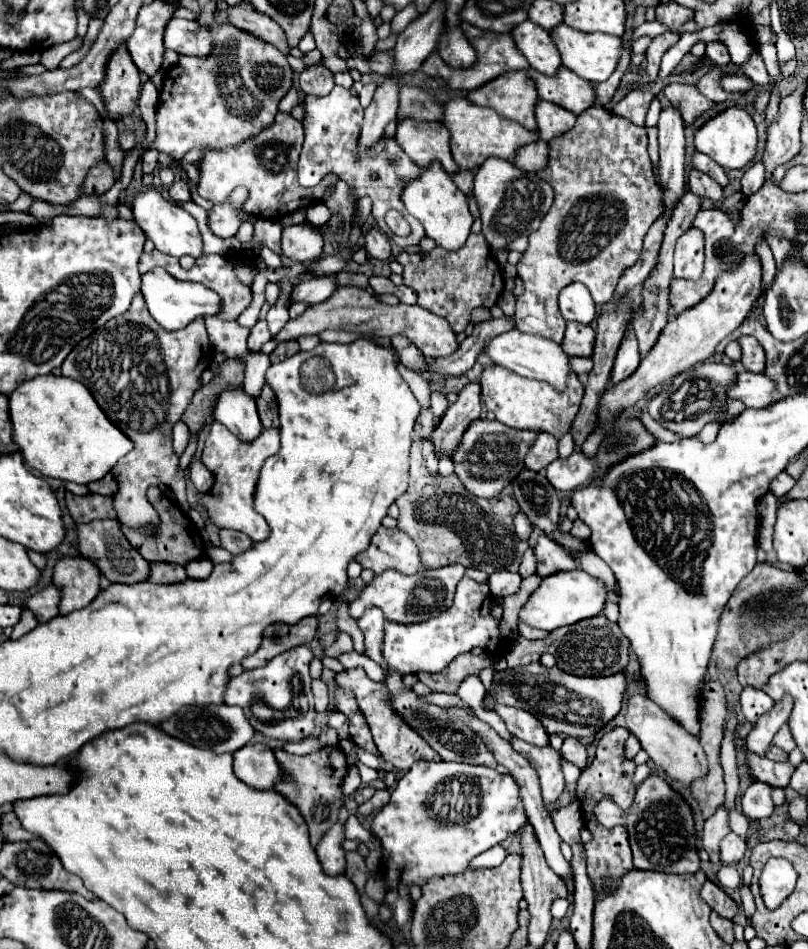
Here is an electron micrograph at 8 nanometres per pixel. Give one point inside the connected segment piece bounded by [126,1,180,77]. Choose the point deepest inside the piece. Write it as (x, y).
(146, 47)

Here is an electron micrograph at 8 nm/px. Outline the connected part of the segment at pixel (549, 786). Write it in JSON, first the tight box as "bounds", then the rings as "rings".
{"bounds":[512,737,564,807],"rings":[[[512,737],[512,747],[516,753],[526,757],[528,763],[536,769],[538,779],[540,779],[544,807],[558,801],[558,797],[564,791],[564,773],[562,773],[562,765],[560,765],[560,753],[554,751],[550,745],[536,747],[536,745],[528,745],[526,741],[520,741],[516,737]]]}

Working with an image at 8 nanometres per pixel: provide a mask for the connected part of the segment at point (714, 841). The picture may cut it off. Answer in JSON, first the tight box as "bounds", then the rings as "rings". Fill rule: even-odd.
{"bounds":[702,807,730,863],"rings":[[[720,807],[706,823],[704,823],[704,833],[702,833],[702,845],[706,849],[706,853],[710,855],[712,863],[720,863],[720,853],[718,853],[718,845],[722,841],[722,837],[726,837],[726,833],[730,831],[728,827],[728,813],[724,807]]]}

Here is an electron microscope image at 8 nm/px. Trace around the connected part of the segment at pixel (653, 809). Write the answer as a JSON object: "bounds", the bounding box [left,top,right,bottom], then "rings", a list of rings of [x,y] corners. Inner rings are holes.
{"bounds":[612,775,700,875],"rings":[[[650,775],[638,787],[636,799],[628,811],[614,811],[612,807],[612,813],[618,815],[618,821],[614,825],[624,825],[628,829],[628,841],[634,853],[634,869],[674,875],[688,875],[700,869],[700,857],[694,843],[696,839],[692,813],[660,775]],[[658,811],[662,811],[662,815],[658,815]]]}

